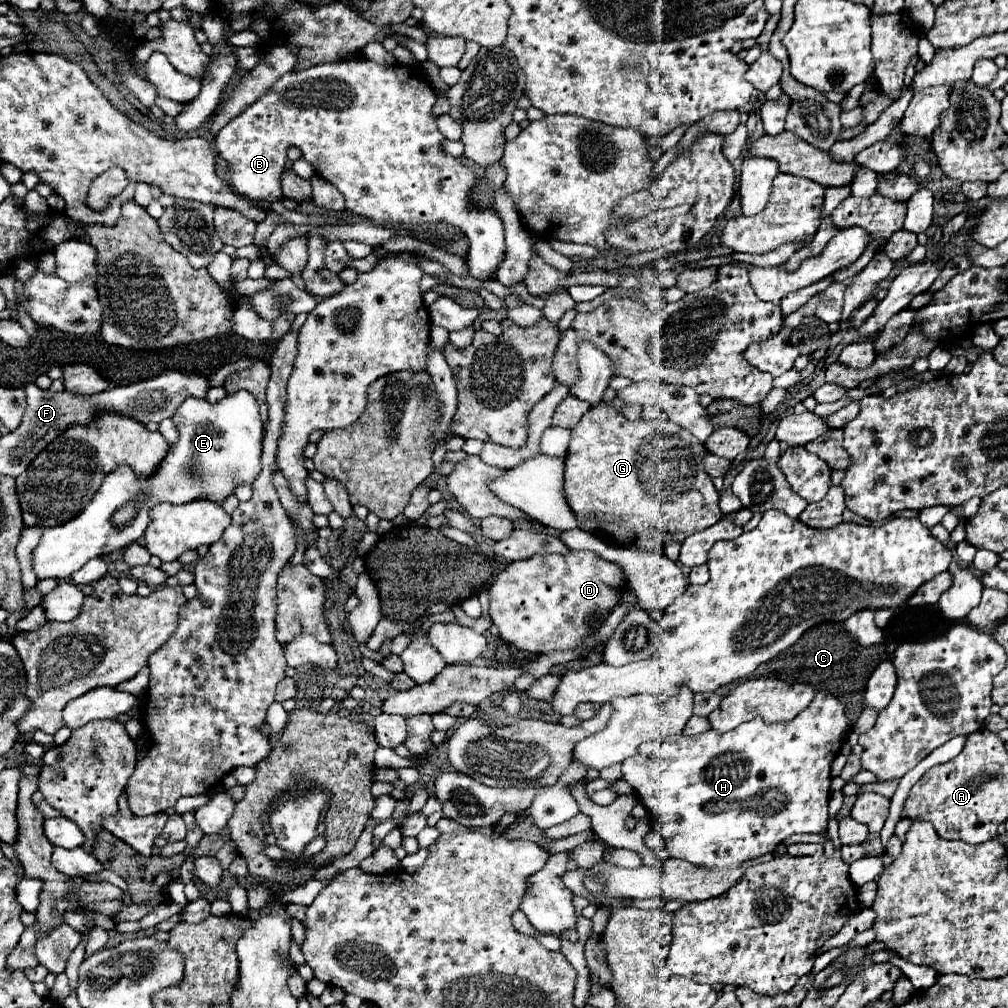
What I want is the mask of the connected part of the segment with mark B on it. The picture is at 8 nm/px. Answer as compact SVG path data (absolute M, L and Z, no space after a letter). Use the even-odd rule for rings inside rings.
M346 59L346 61L322 63L322 65L314 65L310 69L304 69L300 73L286 73L286 75L282 75L262 99L258 99L254 105L250 105L242 115L238 115L236 119L232 119L218 133L218 137L214 139L214 145L216 145L218 155L230 167L230 173L232 173L230 185L234 187L234 191L240 193L240 195L246 195L250 199L260 199L260 201L282 199L280 173L282 173L282 169L286 165L286 149L290 145L296 145L296 147L300 147L300 151L306 157L306 161L310 161L314 165L316 173L322 175L326 181L330 181L344 195L346 209L348 211L352 211L356 215L368 215L368 219L372 219L376 225L422 225L422 223L432 223L432 221L448 221L448 223L460 227L466 233L466 237L470 239L470 243L472 243L472 249L468 251L470 275L474 279L478 279L480 283L486 283L486 281L490 281L496 275L496 269L498 269L500 261L504 259L504 225L502 225L502 219L500 219L498 211L494 211L494 209L474 209L470 205L470 189L474 185L474 169L462 165L458 159L446 155L440 149L440 141L444 137L438 131L436 119L430 113L432 107L434 107L434 103L436 103L436 95L432 91L432 85L426 81L426 75L424 75L424 71L422 71L420 65L418 67L412 67L412 71L410 71L410 67L404 67L404 65L402 67L400 65L396 65L396 67L384 67L384 65L374 63L374 61L368 61L368 59Z

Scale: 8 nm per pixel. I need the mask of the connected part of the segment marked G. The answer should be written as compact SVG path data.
M602 401L598 407L590 409L570 433L570 449L564 471L568 505L572 507L580 529L602 535L620 547L664 553L664 547L672 539L684 541L688 535L720 521L720 495L712 485L712 477L702 469L704 453L704 445L700 445L694 435L680 425L672 421L658 423L644 419L634 423Z

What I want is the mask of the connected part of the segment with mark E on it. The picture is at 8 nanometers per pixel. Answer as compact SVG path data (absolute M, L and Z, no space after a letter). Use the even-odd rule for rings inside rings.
M248 391L226 395L216 405L206 399L188 397L172 419L180 431L180 439L170 447L168 457L158 467L158 473L150 479L136 479L132 469L124 465L106 475L98 493L86 509L74 517L74 521L44 529L38 547L32 551L32 569L38 579L68 579L88 559L112 553L138 541L150 523L150 507L160 501L186 503L206 497L222 503L234 493L238 483L252 483L260 473L262 421L258 403ZM124 507L128 507L128 523L114 517Z

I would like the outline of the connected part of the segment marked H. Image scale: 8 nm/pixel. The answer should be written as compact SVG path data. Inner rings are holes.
M818 693L806 709L802 709L792 721L786 721L786 723L766 725L760 717L754 717L752 721L742 723L734 731L728 731L728 733L708 731L708 733L690 735L690 737L684 737L684 735L666 737L666 741L662 741L662 743L642 743L638 747L638 753L628 757L622 763L622 777L624 777L624 781L628 781L634 787L634 791L638 795L638 801L644 807L648 807L648 811L652 813L652 817L654 817L652 827L662 835L662 839L666 843L666 849L668 849L672 859L688 861L688 863L692 863L700 869L706 869L710 873L716 873L716 871L724 873L724 871L730 871L730 869L740 869L746 861L754 861L754 859L760 859L760 857L772 853L776 849L776 845L780 845L792 833L820 833L820 835L826 833L828 797L830 797L830 781L832 781L830 763L840 753L840 747L842 747L842 743L844 743L844 739L850 731L848 727L850 727L850 723L846 719L842 703L830 693Z

